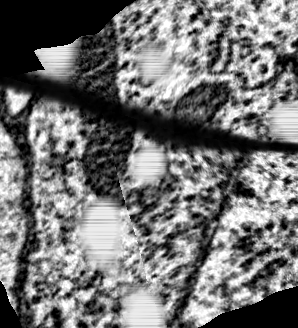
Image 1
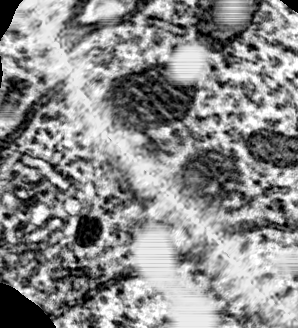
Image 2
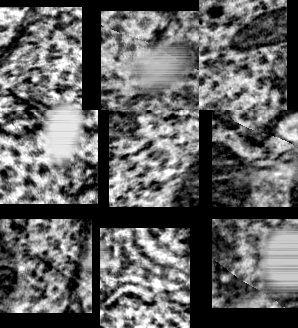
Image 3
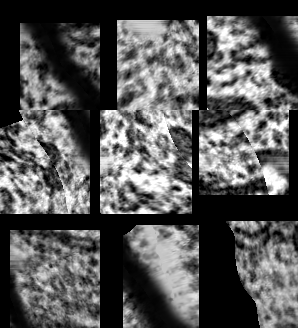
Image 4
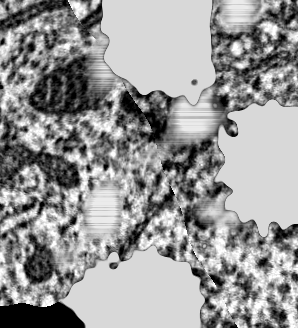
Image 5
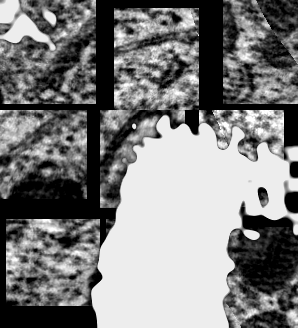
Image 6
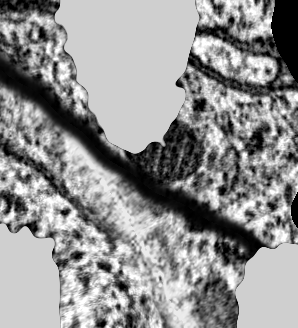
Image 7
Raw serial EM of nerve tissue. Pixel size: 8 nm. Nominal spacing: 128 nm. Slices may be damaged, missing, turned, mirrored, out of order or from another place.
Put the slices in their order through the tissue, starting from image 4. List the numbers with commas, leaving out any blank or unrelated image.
4, 6, 5, 7, 2, 3, 1

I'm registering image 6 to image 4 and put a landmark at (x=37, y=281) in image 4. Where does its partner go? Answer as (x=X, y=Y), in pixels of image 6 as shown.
(x=3, y=66)

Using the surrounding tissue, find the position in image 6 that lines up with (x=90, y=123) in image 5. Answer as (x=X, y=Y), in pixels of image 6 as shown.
(x=237, y=302)

